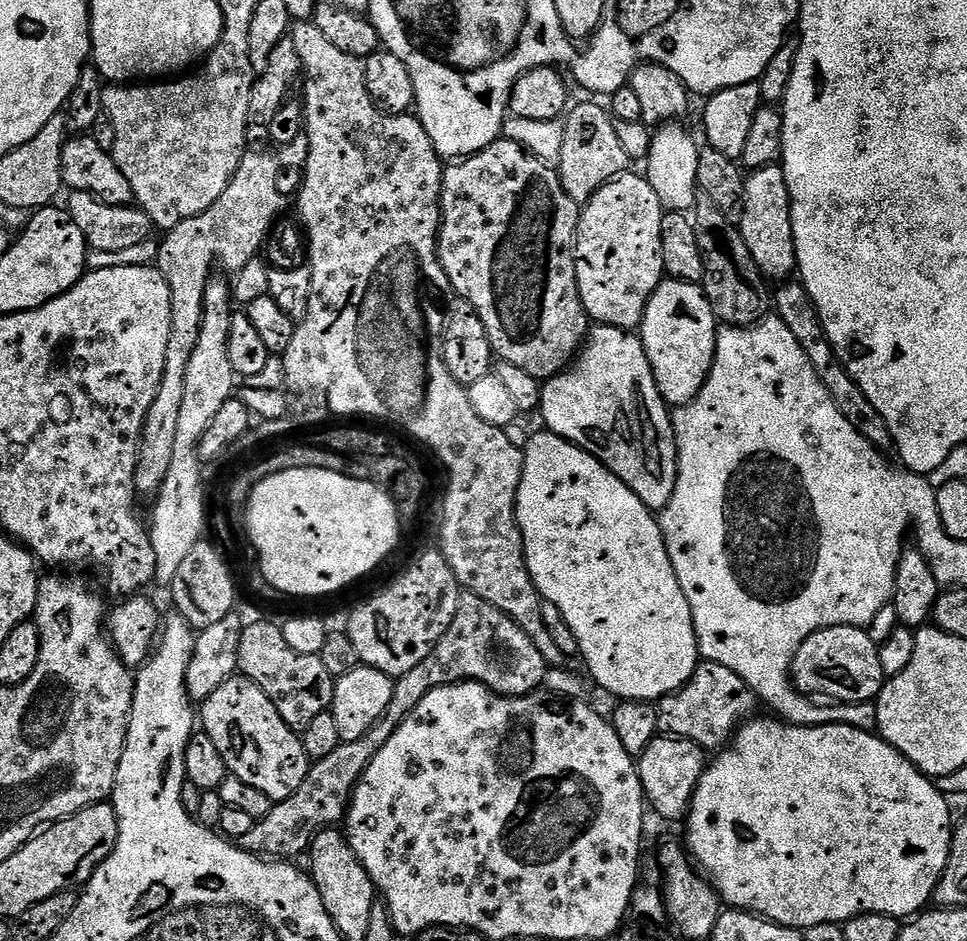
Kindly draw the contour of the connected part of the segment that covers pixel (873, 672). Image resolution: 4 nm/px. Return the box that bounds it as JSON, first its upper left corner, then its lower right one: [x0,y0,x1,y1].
[790,626,886,705]

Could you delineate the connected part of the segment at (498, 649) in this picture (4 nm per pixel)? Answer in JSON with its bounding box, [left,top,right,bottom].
[238,592,550,862]

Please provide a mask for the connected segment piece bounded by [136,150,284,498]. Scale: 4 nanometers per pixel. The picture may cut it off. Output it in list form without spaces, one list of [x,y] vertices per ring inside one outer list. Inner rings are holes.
[[[245,151],[238,170],[234,170],[234,178],[230,178],[230,186],[222,190],[222,198],[210,206],[202,214],[194,218],[186,218],[178,222],[178,226],[167,229],[163,233],[164,241],[158,244],[158,251],[154,261],[155,267],[166,278],[170,286],[170,302],[172,303],[172,317],[170,318],[170,343],[166,346],[166,370],[162,374],[162,383],[158,385],[158,394],[154,397],[154,406],[150,406],[148,421],[144,423],[144,435],[140,442],[140,459],[136,465],[136,491],[155,497],[162,482],[166,478],[166,470],[170,470],[170,458],[174,455],[174,438],[178,435],[178,417],[182,411],[182,401],[186,399],[186,374],[190,370],[190,362],[194,358],[194,350],[198,346],[198,334],[202,326],[204,313],[204,296],[213,279],[212,267],[217,264],[225,268],[229,274],[235,274],[246,266],[246,262],[257,259],[265,247],[272,231],[273,224],[281,219],[284,208],[284,196],[280,193],[280,160],[268,152]]]

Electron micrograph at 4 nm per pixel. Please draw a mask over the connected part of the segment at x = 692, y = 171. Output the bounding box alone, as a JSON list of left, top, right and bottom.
[619,121,701,213]

